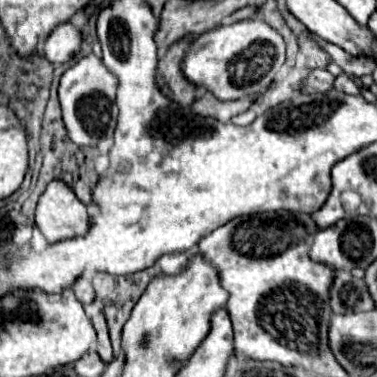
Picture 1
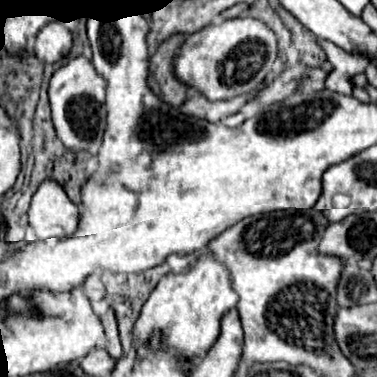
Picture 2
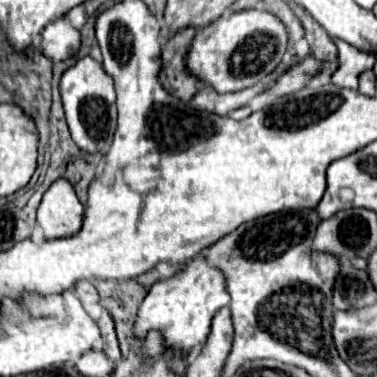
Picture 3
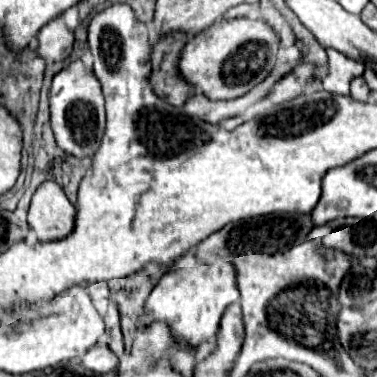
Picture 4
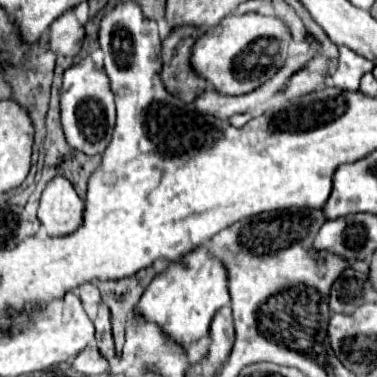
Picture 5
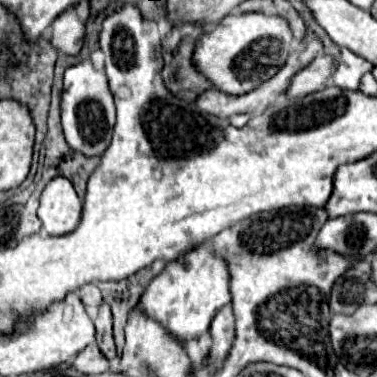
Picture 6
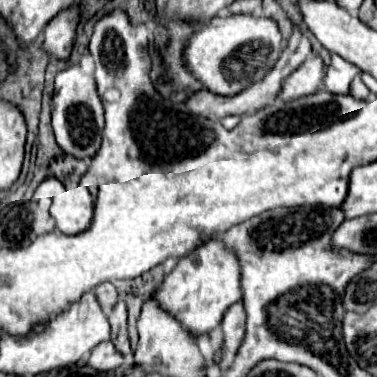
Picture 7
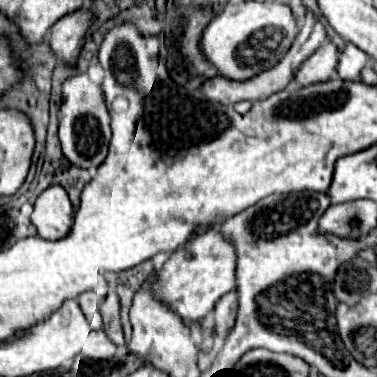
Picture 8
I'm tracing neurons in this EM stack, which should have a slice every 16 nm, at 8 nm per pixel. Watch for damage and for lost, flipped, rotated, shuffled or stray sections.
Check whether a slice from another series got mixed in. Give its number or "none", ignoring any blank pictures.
none

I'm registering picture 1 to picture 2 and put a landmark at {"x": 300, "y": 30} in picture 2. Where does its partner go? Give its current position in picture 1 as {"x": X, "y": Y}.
{"x": 308, "y": 34}

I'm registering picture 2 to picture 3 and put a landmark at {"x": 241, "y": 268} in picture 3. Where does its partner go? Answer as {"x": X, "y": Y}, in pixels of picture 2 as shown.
{"x": 248, "y": 262}

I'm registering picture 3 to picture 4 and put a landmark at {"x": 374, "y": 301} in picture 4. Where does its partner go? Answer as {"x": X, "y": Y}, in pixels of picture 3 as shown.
{"x": 369, "y": 306}

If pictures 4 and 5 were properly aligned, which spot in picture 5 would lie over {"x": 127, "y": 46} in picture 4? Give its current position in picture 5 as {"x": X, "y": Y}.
{"x": 137, "y": 42}

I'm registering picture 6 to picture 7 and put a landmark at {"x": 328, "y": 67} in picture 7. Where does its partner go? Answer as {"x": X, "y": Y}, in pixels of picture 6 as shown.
{"x": 339, "y": 63}

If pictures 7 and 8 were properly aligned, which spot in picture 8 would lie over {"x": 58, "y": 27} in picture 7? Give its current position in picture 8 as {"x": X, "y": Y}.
{"x": 64, "y": 31}

